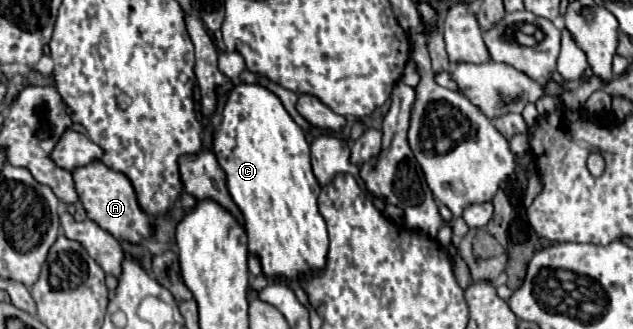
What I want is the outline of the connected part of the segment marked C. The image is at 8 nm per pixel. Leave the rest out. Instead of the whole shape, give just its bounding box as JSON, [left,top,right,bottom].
[213,84,329,280]

